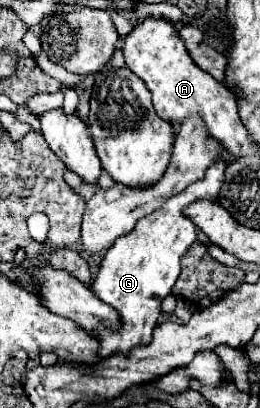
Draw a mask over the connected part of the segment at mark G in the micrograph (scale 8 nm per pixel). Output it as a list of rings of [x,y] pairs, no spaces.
[[[221,161],[211,165],[203,181],[197,181],[179,195],[167,199],[157,211],[139,219],[131,233],[121,235],[107,249],[91,289],[101,301],[109,303],[119,313],[121,327],[111,329],[99,325],[93,329],[93,337],[99,341],[97,355],[101,359],[115,353],[129,355],[133,347],[151,343],[151,333],[161,313],[161,299],[165,299],[171,293],[181,273],[181,257],[197,239],[197,227],[181,213],[181,209],[197,199],[217,199],[219,187],[223,185],[225,167],[227,163]]]

